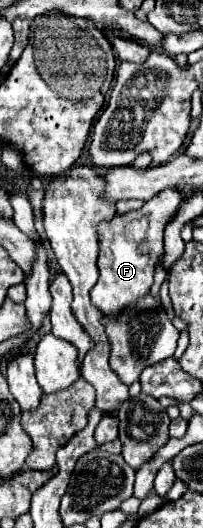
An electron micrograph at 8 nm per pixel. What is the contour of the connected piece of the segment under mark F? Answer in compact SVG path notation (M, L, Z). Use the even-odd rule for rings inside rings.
M166 188L152 200L144 202L144 206L136 212L126 212L122 216L114 216L110 222L98 224L100 234L100 256L98 270L100 280L92 288L92 304L106 316L118 318L120 312L138 300L142 300L152 286L156 262L162 256L162 234L164 226L174 218L178 206L182 204L182 192L178 188Z

